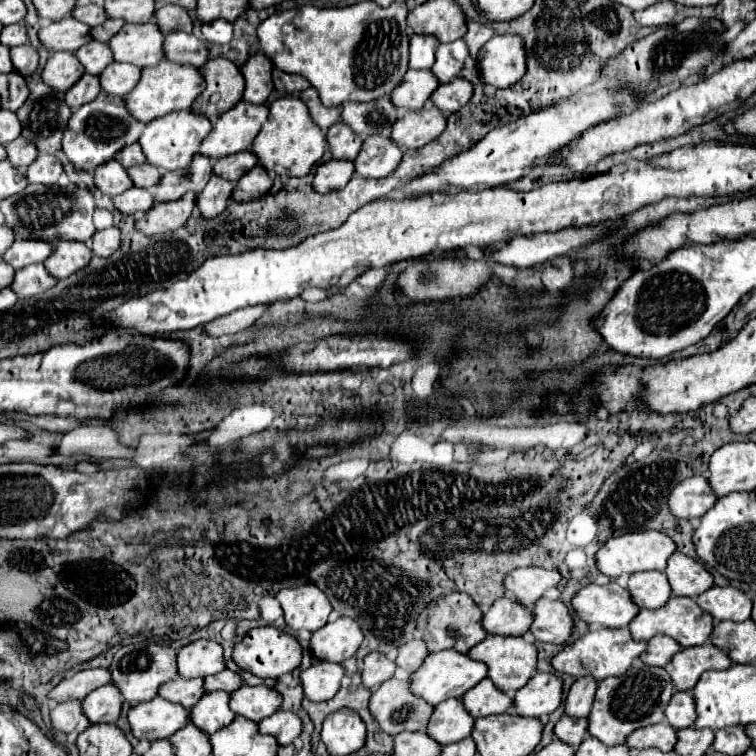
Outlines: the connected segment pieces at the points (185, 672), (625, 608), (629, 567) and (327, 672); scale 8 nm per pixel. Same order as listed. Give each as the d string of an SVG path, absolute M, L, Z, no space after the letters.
M196 640L178 650L178 674L182 678L202 678L224 670L222 646L214 640Z
M610 582L606 586L584 586L572 598L572 608L589 628L626 628L638 614L638 606L632 602L626 588Z
M656 530L648 532L632 532L618 538L610 538L598 552L596 552L596 568L606 574L608 578L618 578L622 574L634 572L648 572L648 570L664 570L668 558L674 554L676 544L664 534Z
M314 660L312 666L300 674L304 696L312 702L330 700L338 692L342 678L344 678L344 668L340 664L322 660Z

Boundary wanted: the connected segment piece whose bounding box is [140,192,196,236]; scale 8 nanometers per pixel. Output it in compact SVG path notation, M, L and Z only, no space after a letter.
M188 192L178 200L158 202L142 218L140 230L148 236L160 234L160 232L166 232L166 230L176 230L176 228L184 226L190 212L194 210L194 204L196 204L194 192Z

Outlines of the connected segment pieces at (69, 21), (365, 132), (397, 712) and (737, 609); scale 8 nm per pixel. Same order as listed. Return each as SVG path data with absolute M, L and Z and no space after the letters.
M66 16L58 22L50 22L48 26L42 26L38 32L38 40L50 52L58 52L58 50L76 52L92 38L90 38L90 26L74 20L72 16Z
M382 96L372 102L346 102L340 106L340 116L358 136L366 138L372 134L390 136L390 128L398 118L390 96Z
M386 680L378 690L370 696L370 714L378 722L380 730L396 736L398 732L424 732L428 718L432 714L432 706L410 692L408 680Z
M712 586L704 594L696 598L696 604L712 616L714 622L732 620L732 622L744 622L750 618L752 612L752 600L744 596L744 592L732 588L732 586Z

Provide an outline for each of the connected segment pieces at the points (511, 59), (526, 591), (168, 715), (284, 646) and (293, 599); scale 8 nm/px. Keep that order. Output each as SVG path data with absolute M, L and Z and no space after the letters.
M502 34L488 40L478 52L478 70L484 84L508 88L526 72L524 42L520 36Z
M518 568L506 574L504 578L504 590L508 596L512 596L516 602L524 604L524 608L532 610L536 600L552 586L560 582L558 570L546 570L546 568Z
M156 696L154 700L136 704L128 712L128 724L138 740L162 740L170 738L188 722L188 710L180 704L166 702Z
M272 626L252 628L240 642L234 644L232 660L238 664L240 670L252 672L254 676L260 676L260 678L280 678L280 676L290 674L294 668L300 666L302 648L300 648L296 638L292 638L290 634L286 634L282 630L276 630Z
M314 584L280 590L276 594L276 600L280 602L284 610L284 620L292 630L304 628L316 632L328 622L328 614L332 612L326 594Z

